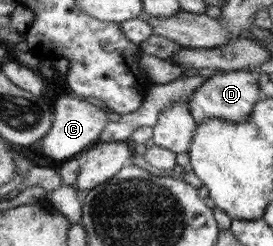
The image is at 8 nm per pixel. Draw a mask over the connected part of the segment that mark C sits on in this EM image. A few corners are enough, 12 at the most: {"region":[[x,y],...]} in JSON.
{"region":[[67,94],[56,99],[40,140],[52,160],[97,143],[106,110]]}

